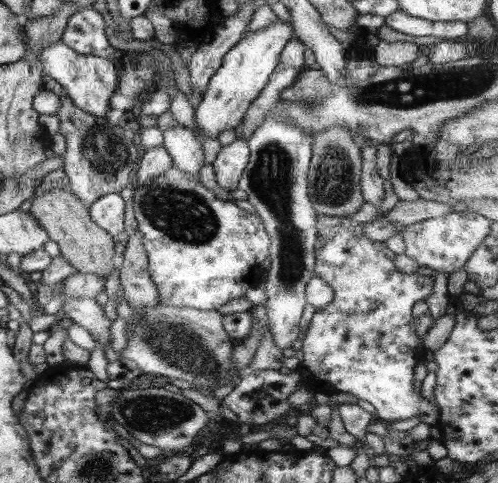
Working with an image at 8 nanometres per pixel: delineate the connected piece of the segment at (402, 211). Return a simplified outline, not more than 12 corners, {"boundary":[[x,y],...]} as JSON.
{"boundary":[[399,199],[391,211],[378,212],[411,226],[453,212],[451,205]]}

